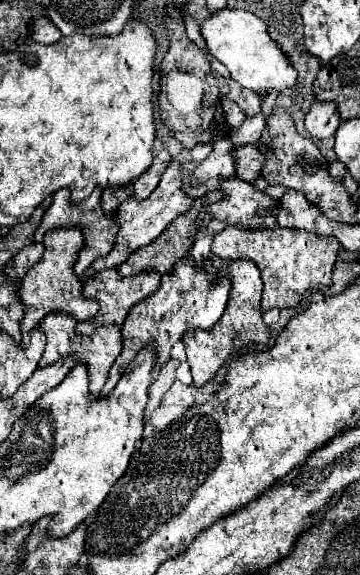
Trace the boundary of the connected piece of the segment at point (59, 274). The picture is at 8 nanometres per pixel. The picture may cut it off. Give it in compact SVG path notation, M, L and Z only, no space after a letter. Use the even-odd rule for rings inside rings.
M51 230L49 234L45 234L43 244L45 244L43 258L27 272L27 276L23 278L17 290L21 302L25 304L25 316L21 320L21 334L23 334L21 346L29 344L31 330L39 326L39 322L51 312L65 312L73 316L77 322L83 322L83 320L91 320L99 310L97 302L89 302L87 298L83 298L81 280L73 274L73 262L77 260L77 250L81 248L81 232Z

